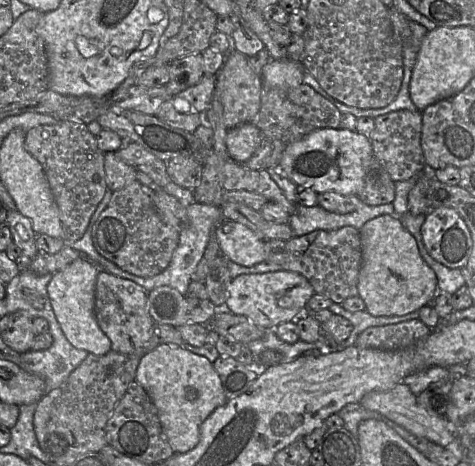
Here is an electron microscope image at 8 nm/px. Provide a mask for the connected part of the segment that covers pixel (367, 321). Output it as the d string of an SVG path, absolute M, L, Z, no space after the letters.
M333 303L329 307L329 310L332 312L332 314L339 315L347 319L352 325L352 331L350 333L350 336L344 342L339 344L317 345L317 347L319 348L343 349L355 345L359 334L369 327L397 324L400 322L405 322L419 318L418 311L411 312L409 314L405 314L402 316L379 317L369 314L367 311L349 312L345 310L341 306L341 304L335 304L335 303Z

